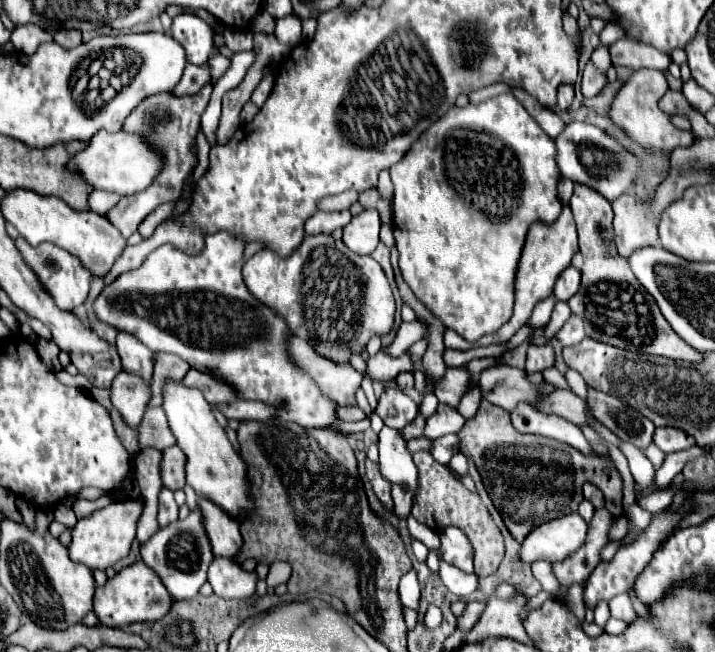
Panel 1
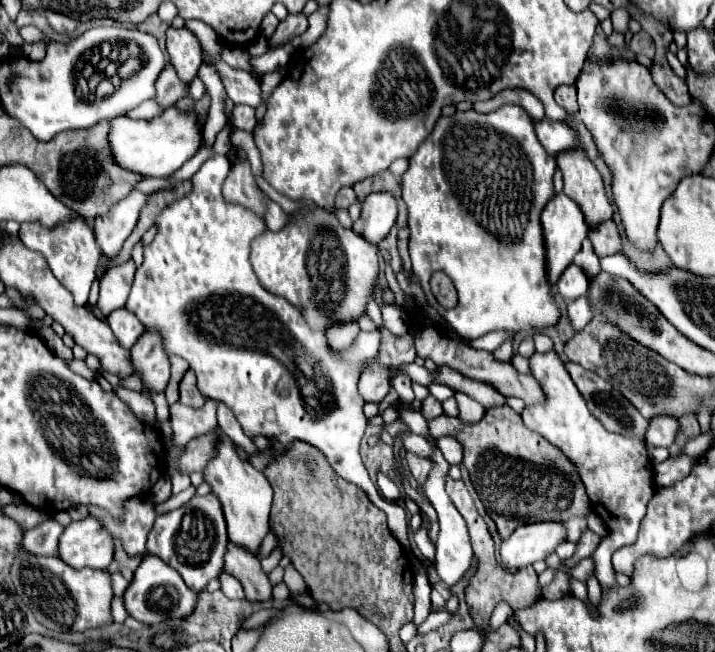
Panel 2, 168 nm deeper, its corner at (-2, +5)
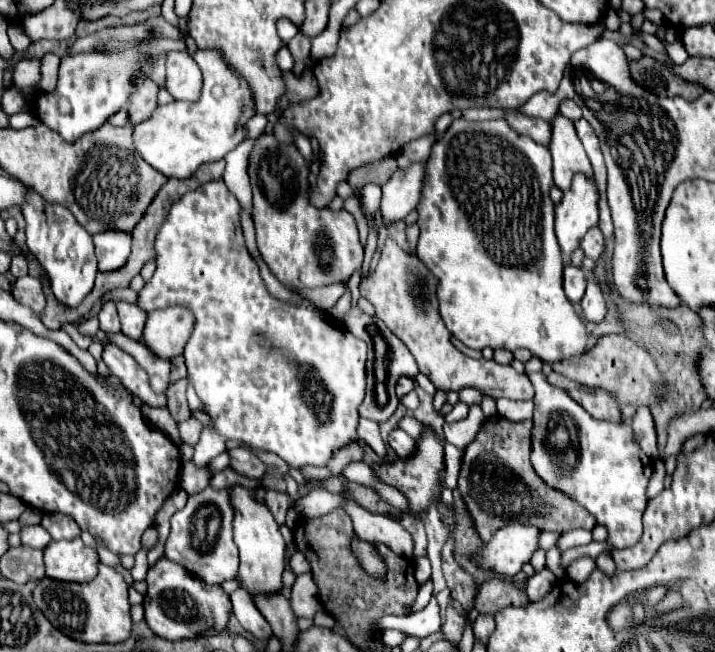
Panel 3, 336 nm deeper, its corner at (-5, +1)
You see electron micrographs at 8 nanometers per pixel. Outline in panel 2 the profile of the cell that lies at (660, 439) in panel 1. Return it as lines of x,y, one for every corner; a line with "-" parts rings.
654,416
648,424
646,442
650,440
652,446
670,446
678,432
678,420
672,416

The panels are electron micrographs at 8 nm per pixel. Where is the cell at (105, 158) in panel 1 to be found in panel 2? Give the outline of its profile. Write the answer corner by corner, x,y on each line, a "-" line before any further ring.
176,106
166,108
160,116
150,120
130,120
126,116
114,118
110,122
110,146
116,162
122,168
140,172
144,176
168,178
176,170
182,168
186,160
190,160
202,146
202,122
196,112
180,112

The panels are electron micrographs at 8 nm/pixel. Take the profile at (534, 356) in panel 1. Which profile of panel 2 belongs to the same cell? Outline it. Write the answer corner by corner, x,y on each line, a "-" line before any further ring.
556,352
534,354
530,358
530,374
536,378
540,388
544,388
546,400
544,404
524,408
522,420
532,432
544,436
550,444
560,448
564,456
568,456
568,460
572,460
582,484
586,486
588,498
594,504
594,512
604,520
608,536
600,540
598,548
592,552
592,560
594,576
598,578
600,586
608,588
616,584
610,558
620,546
636,542
638,526
646,514
646,504
654,494
654,472
652,462
646,454
646,444
638,436
626,438
608,432
600,424
600,420
590,414
584,398
572,384
572,378
568,376

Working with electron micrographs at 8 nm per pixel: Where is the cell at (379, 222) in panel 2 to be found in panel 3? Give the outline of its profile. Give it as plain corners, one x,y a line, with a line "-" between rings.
411,164
405,170
397,170
389,182
385,182
381,198
383,224
395,224
403,220
419,204
419,188
423,182
423,164

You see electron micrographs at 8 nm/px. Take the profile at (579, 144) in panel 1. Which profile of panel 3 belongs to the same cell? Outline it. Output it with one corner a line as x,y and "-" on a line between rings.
507,112
505,118
511,128
515,128
519,134
529,136
531,140
535,140
537,144
549,146
551,142
551,122
541,120
541,118
531,118
531,116
523,116
523,114
515,114
515,112

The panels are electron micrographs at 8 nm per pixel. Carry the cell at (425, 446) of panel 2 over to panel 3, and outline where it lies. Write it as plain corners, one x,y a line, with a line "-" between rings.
399,428
391,432
387,442
399,454
399,458
403,458
403,460
409,460
415,454
415,450
417,450
417,442
411,436
407,436
407,432
403,432

